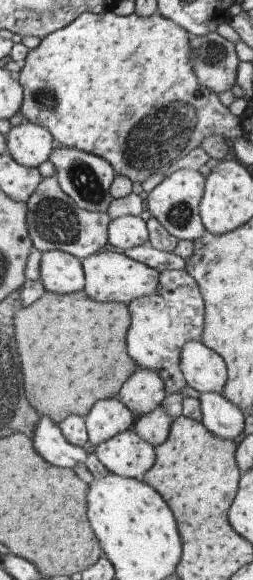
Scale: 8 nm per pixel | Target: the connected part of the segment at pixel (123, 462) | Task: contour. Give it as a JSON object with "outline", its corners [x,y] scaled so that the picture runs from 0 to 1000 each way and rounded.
{"outline":[[[526,738],[387,766],[372,779],[431,814],[553,829],[617,788],[609,769],[549,755]]]}

